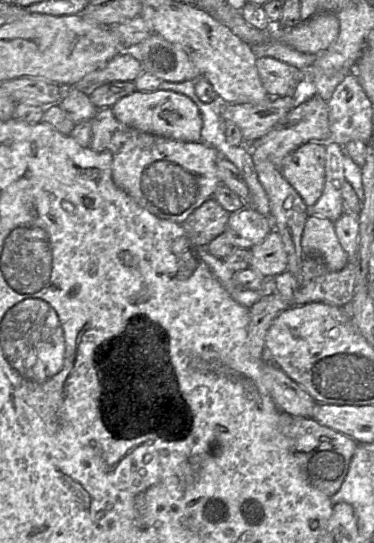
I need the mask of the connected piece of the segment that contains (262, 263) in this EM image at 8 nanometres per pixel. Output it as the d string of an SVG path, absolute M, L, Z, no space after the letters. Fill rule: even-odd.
M273 229L268 236L251 249L250 267L268 279L287 270L288 257L280 234Z

